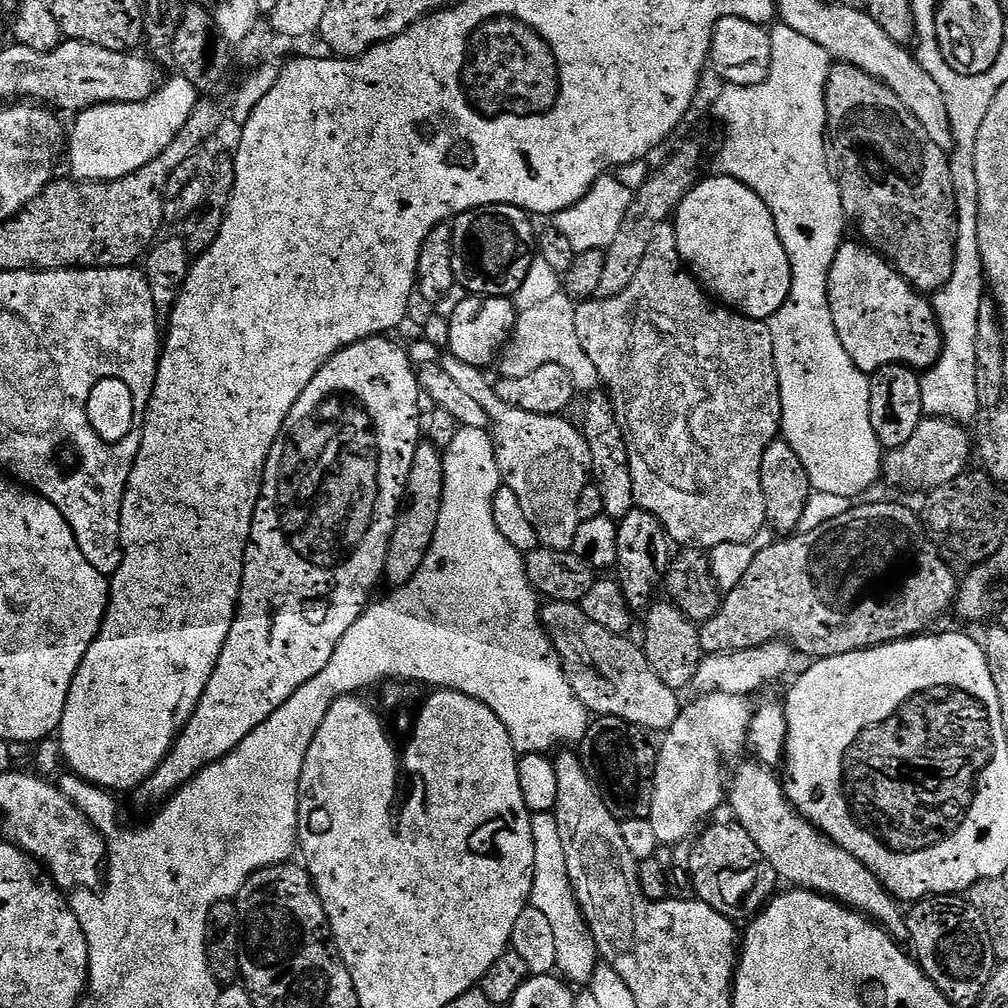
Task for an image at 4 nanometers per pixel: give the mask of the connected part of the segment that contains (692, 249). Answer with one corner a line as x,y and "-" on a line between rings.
697,183
676,207
675,220
675,255
688,263
687,271
704,283
703,291
715,297
725,309
766,322
784,305
788,285
776,265
777,245
766,224
764,229
763,222
748,212
738,197
731,196
720,184

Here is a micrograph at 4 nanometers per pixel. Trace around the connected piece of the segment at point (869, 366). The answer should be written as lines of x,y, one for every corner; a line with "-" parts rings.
848,242
841,243
840,251
836,253
826,273
826,312
827,315
828,312
832,315
832,328
836,331
837,342
844,347
845,354
852,359
853,366
860,372
876,372
879,368
890,367
891,364
913,364
914,367
920,368
919,370
929,369
941,355
941,337
928,336
924,344
918,345
917,348
916,340
924,336
924,324
920,320
933,319
933,305
927,299
914,294
912,285
889,265
883,255
867,247
859,247
855,248

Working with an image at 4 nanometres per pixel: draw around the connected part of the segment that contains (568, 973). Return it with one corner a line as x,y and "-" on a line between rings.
540,812
531,815
532,840
535,842
535,862
532,872
532,888
529,905
540,912
548,923
555,942
555,969
573,985
591,983
598,967
598,953
583,919
583,912
572,895
565,864
564,844
553,813

